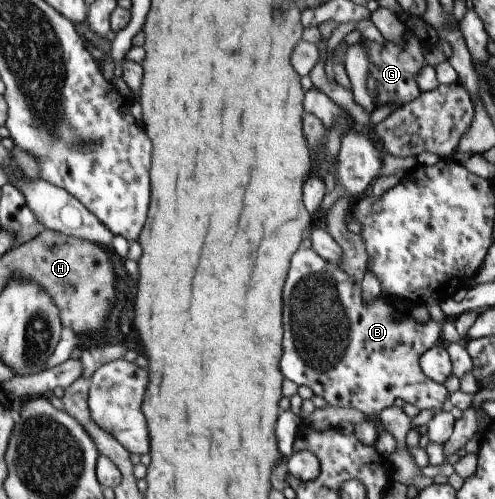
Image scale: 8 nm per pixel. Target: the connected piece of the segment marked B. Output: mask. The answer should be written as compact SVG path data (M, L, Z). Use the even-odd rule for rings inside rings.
M312 248L298 249L292 259L290 259L290 269L282 287L282 331L284 331L284 339L282 339L282 357L280 357L280 373L284 375L284 379L292 381L294 385L308 387L314 395L322 397L327 405L332 407L348 407L348 409L356 409L360 413L376 414L384 408L393 407L394 399L402 399L405 403L411 403L414 407L422 409L435 409L442 411L446 408L447 392L444 385L433 382L428 376L422 373L419 368L419 357L423 351L426 351L431 345L434 345L440 340L440 327L430 317L418 323L410 317L408 311L398 311L394 301L390 301L386 296L380 295L373 300L363 300L361 296L361 282L353 280L353 277L347 276L347 273L338 265L327 262L321 258ZM398 313L398 318L395 320L393 314Z

